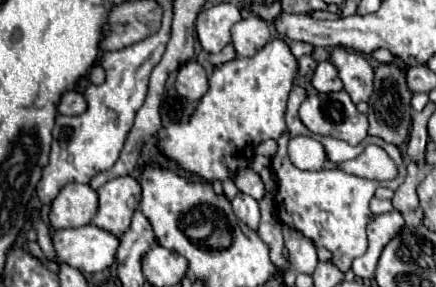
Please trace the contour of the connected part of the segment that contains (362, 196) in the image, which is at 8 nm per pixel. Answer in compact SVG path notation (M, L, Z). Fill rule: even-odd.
M295 84L291 94L289 94L289 100L287 100L287 112L285 112L285 122L287 122L287 132L277 140L277 152L275 156L271 158L271 172L275 174L277 182L279 182L279 188L277 188L277 194L275 194L275 210L277 210L277 216L283 224L303 232L307 238L313 240L313 244L319 248L319 246L325 246L327 250L333 252L333 258L331 262L339 268L339 270L349 270L351 268L351 260L365 254L367 250L367 234L365 234L365 228L367 224L373 220L373 214L369 210L369 200L373 198L375 190L379 186L387 186L391 190L395 190L397 186L401 186L401 182L405 180L405 164L403 164L403 158L399 154L399 148L393 146L393 144L387 144L387 142L381 142L381 138L373 138L373 136L367 136L365 142L357 144L357 146L351 146L347 142L341 142L337 138L331 138L331 136L319 136L319 134L313 134L305 128L305 124L299 120L299 106L301 102L305 100L305 90ZM295 136L311 136L315 140L319 140L325 150L327 150L327 156L333 160L333 162L343 162L343 160L351 160L355 156L359 156L363 152L363 148L367 144L375 144L375 146L381 146L391 158L393 162L397 164L399 168L399 176L391 182L373 182L373 180L365 180L365 178L357 178L357 176L347 176L345 172L341 170L319 170L319 172L307 172L307 170L299 170L291 164L289 160L289 154L287 154L287 142L289 138L295 138Z

